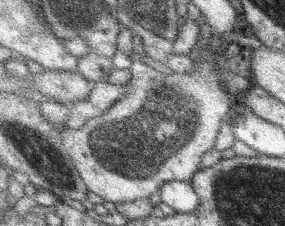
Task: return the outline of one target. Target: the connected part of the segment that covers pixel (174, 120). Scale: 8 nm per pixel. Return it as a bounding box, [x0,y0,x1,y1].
[61,42,236,204]

